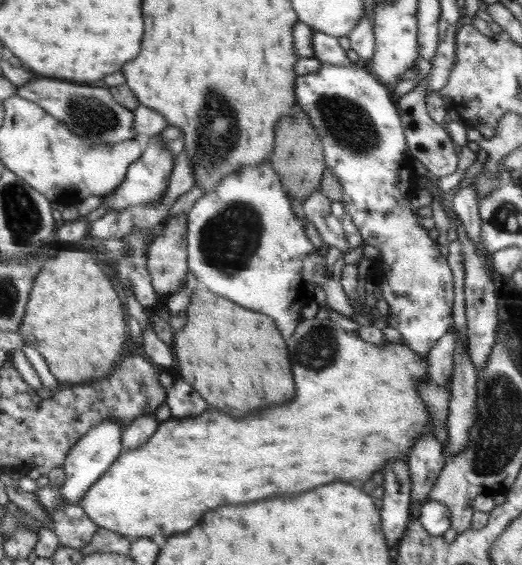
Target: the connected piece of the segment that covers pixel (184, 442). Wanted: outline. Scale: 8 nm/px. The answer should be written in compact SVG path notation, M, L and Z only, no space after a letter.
M309 319L306 320L305 323L301 323L296 327L295 333L292 334L292 337L289 338L289 355L293 355L293 375L297 375L297 399L293 401L293 403L289 403L287 407L317 407L317 411L313 409L311 413L293 413L291 415L291 409L265 409L265 411L259 411L259 413L253 413L253 415L249 415L249 417L245 417L245 419L233 419L233 417L229 417L229 415L225 415L225 413L219 413L219 411L213 411L213 409L207 409L203 415L199 415L197 417L197 423L195 423L195 419L187 419L187 417L170 417L164 422L159 423L157 426L157 431L153 433L153 435L146 440L143 445L140 445L137 449L133 451L125 451L120 455L119 458L116 459L116 462L113 463L111 467L109 467L107 473L103 475L95 483L95 485L91 486L88 492L84 495L83 498L80 499L77 504L78 511L85 513L89 516L89 519L93 521L93 523L97 523L97 529L107 529L107 531L113 531L113 533L119 533L119 535L127 538L130 541L138 540L141 537L149 538L149 539L158 539L159 541L166 540L171 537L173 533L183 533L183 531L189 531L193 525L197 525L199 521L201 521L201 517L209 511L209 509L217 509L217 507L221 507L221 505L237 505L237 503L251 503L251 501L261 501L261 499L267 499L267 497L281 497L281 495L287 495L287 493L305 493L305 491L311 491L311 487L319 487L319 485L327 485L327 483L333 483L333 481L343 481L343 483L353 483L355 479L357 481L369 481L371 476L376 472L381 472L381 469L385 467L385 461L389 463L389 461L397 461L400 457L404 457L408 453L408 451L413 447L415 440L424 433L430 433L434 435L434 427L430 424L430 413L428 412L428 407L425 405L425 402L421 399L420 393L418 392L418 385L416 384L418 381L424 381L424 379L428 379L430 375L428 374L428 361L421 357L419 354L416 354L407 344L405 343L394 343L389 342L388 344L374 344L369 342L368 340L361 339L356 333L353 331L348 331L341 326L337 326L333 321L323 320L322 322L317 319Z

